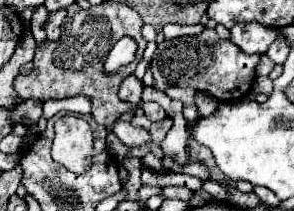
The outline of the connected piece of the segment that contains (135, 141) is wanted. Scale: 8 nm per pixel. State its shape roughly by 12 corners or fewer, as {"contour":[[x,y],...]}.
{"contour":[[131,123],[113,125],[127,147],[151,145],[151,133]]}

